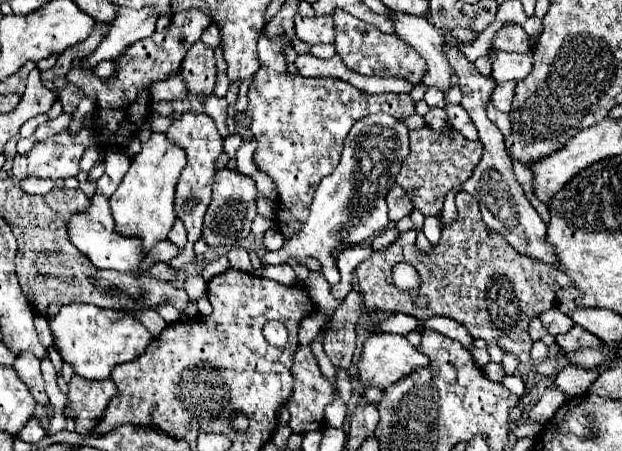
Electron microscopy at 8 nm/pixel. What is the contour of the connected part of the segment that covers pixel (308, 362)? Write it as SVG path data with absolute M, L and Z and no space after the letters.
M308 345L304 347L298 347L296 351L296 357L294 357L294 391L292 391L292 397L288 401L288 409L290 409L290 421L288 421L288 427L292 429L292 433L298 433L298 435L304 435L308 431L318 431L318 429L326 429L326 417L324 417L324 409L328 403L334 401L336 397L336 389L334 385L322 375L320 367L318 367L318 361L314 357L314 353L310 351Z

